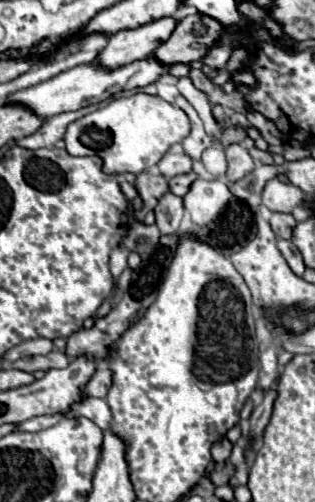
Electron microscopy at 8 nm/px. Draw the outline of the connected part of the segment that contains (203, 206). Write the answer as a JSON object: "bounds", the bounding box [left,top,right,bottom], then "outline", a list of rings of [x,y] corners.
{"bounds":[183,178,232,227],"outline":[[[197,178],[183,196],[183,208],[191,214],[191,220],[197,226],[206,227],[217,220],[232,198],[225,182]]]}

